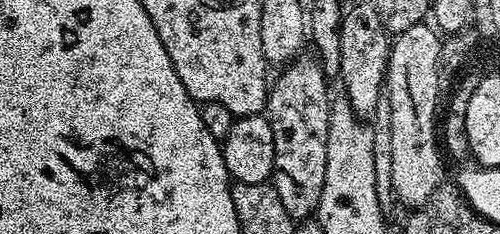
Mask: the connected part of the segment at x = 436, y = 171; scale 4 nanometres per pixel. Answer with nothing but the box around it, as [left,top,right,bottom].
[384,23,444,207]

